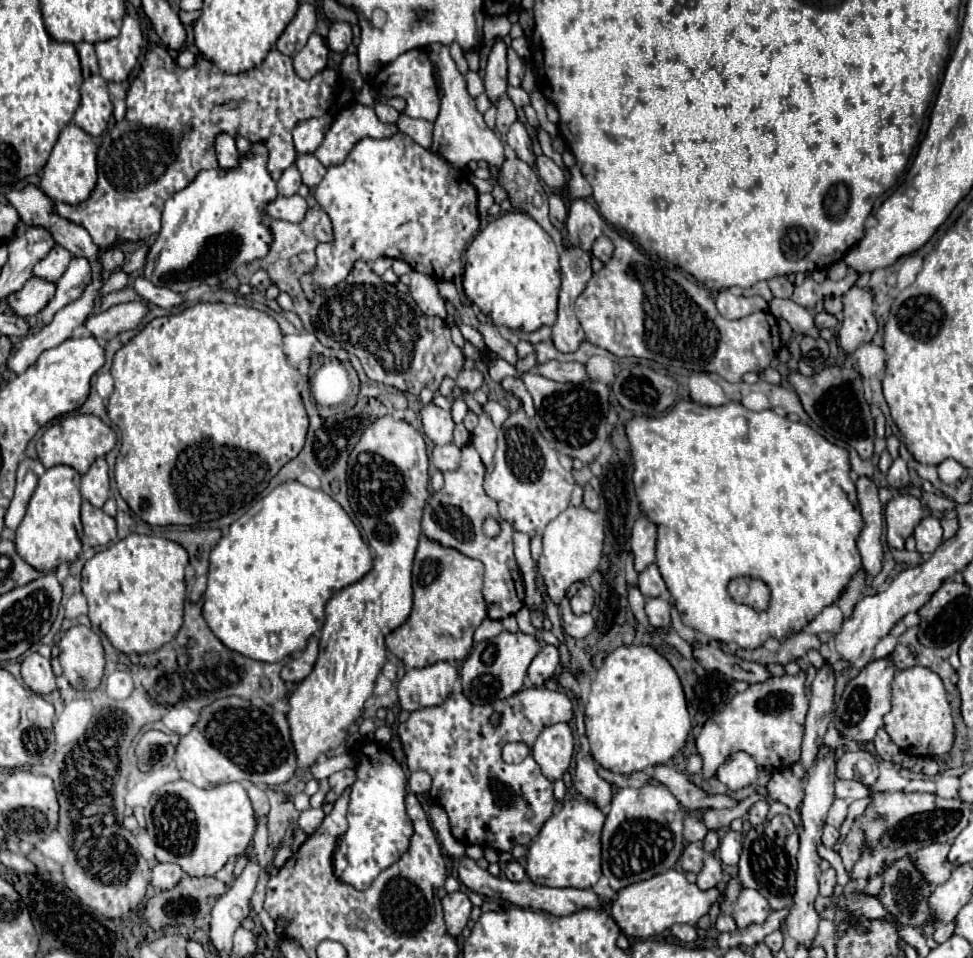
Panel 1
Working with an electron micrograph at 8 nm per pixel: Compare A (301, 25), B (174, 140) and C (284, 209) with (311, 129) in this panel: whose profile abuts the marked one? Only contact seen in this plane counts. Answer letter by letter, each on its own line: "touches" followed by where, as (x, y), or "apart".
A: apart
B: touches (302, 121)
C: apart

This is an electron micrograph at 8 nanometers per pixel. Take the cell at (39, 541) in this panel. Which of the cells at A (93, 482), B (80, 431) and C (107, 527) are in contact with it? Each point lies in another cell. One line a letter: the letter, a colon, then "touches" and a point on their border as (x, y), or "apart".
A: touches (79, 488)
B: touches (65, 465)
C: touches (80, 519)

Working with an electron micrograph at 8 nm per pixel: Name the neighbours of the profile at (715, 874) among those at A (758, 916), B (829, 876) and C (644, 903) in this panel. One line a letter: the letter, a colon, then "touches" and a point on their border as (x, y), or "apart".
A: apart
B: apart
C: touches (706, 889)

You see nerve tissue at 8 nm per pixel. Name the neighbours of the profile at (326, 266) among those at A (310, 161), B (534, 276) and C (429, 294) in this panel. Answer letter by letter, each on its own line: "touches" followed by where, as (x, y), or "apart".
A: touches (321, 179)
B: touches (466, 249)
C: touches (426, 274)

